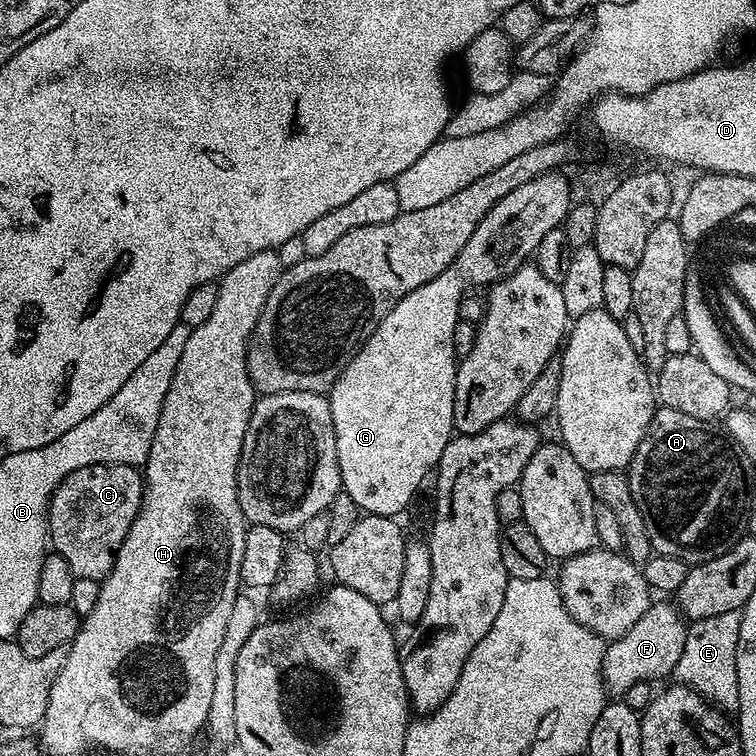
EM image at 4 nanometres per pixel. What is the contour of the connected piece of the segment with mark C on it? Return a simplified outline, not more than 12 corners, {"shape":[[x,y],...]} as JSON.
{"shape":[[131,464],[82,466],[48,503],[55,555],[103,581],[144,497]]}

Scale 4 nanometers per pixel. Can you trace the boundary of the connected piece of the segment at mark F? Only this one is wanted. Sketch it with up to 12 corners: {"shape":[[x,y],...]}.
{"shape":[[652,602],[604,649],[609,693],[671,677],[688,624]]}

